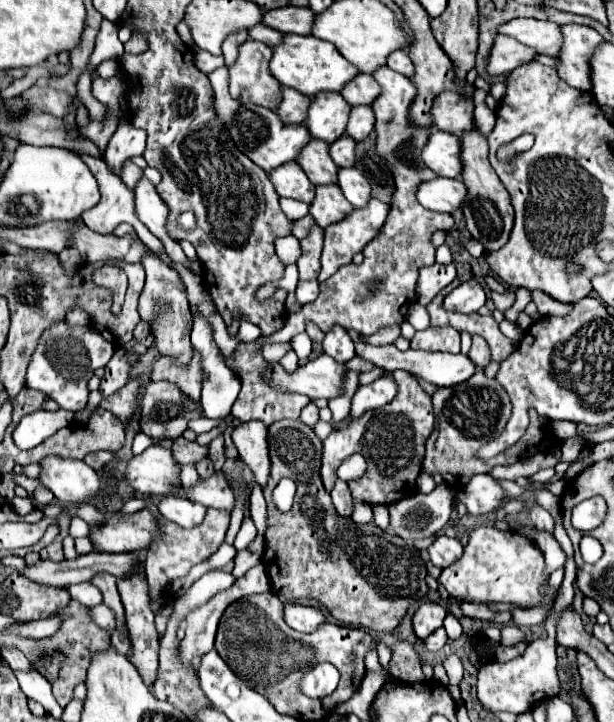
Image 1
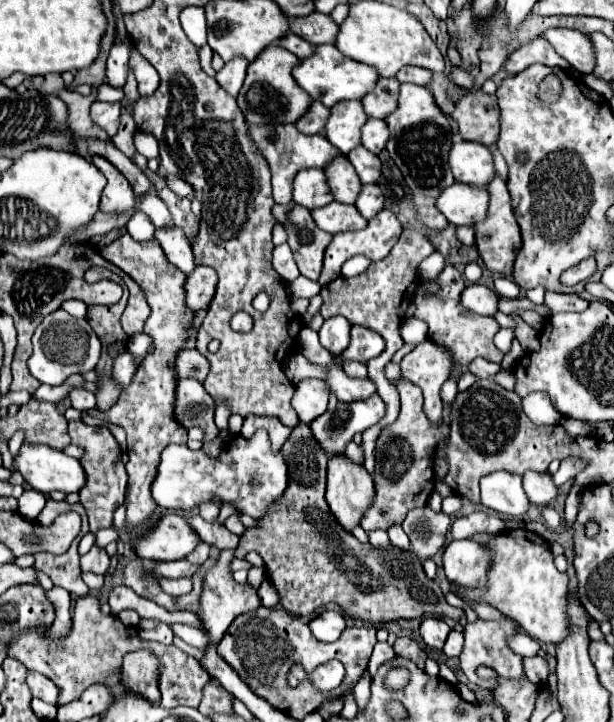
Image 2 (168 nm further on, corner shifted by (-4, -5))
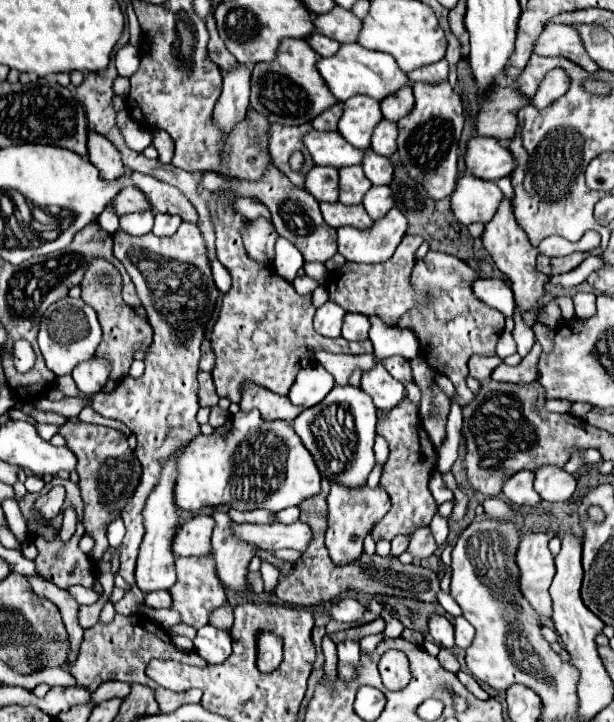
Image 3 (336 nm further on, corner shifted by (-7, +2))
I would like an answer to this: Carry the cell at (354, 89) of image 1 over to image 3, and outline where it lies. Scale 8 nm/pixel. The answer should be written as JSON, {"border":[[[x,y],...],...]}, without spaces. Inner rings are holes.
{"border":[[[403,86],[397,92],[393,92],[391,96],[381,100],[383,116],[387,120],[393,120],[393,122],[403,118],[411,108],[413,108],[413,90],[411,90],[411,86]]]}

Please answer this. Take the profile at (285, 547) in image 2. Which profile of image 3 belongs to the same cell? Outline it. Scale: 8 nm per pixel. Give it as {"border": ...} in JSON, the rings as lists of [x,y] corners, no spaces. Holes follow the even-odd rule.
{"border":[[[321,478],[321,492],[299,504],[299,510],[301,510],[299,520],[309,524],[313,538],[311,538],[307,550],[301,554],[301,558],[297,562],[293,562],[291,572],[285,578],[279,578],[275,596],[281,602],[297,606],[297,608],[307,608],[307,606],[331,602],[347,590],[373,594],[373,596],[385,594],[385,596],[395,596],[395,598],[413,598],[413,600],[421,600],[421,602],[431,602],[431,604],[437,602],[437,594],[441,590],[439,576],[431,568],[421,568],[415,564],[401,564],[393,554],[383,558],[379,554],[369,556],[367,552],[363,552],[361,558],[351,564],[341,564],[341,566],[335,564],[323,542],[325,530],[327,530],[327,502],[325,502],[327,494],[329,494],[329,480]]]}

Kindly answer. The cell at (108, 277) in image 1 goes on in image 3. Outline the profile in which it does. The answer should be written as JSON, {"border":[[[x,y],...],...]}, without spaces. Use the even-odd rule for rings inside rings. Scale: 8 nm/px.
{"border":[[[95,258],[95,260],[89,264],[83,282],[80,284],[81,298],[84,302],[87,302],[91,308],[95,308],[97,318],[99,318],[99,324],[101,324],[101,328],[103,328],[103,340],[101,340],[95,356],[107,360],[109,366],[111,366],[109,380],[107,380],[107,384],[105,384],[105,388],[103,388],[105,394],[113,392],[115,386],[127,376],[129,366],[131,366],[131,362],[133,362],[133,348],[135,348],[135,344],[145,344],[145,346],[149,346],[149,344],[151,344],[151,336],[153,336],[151,326],[149,326],[145,320],[141,320],[141,318],[123,302],[121,295],[122,286],[123,282],[118,270],[103,258]],[[102,276],[108,276],[111,279],[111,286],[113,286],[113,288],[103,288],[103,286],[100,285],[100,278]]]}

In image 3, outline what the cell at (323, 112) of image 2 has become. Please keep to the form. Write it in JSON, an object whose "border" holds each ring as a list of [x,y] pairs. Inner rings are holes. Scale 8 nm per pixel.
{"border":[[[335,102],[331,108],[313,118],[311,126],[315,130],[337,130],[337,120],[341,118],[341,112],[343,112],[343,102]]]}

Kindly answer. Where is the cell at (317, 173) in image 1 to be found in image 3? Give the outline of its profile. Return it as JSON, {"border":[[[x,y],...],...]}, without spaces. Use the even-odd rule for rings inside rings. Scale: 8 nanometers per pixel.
{"border":[[[359,164],[339,168],[339,178],[341,178],[339,200],[343,204],[361,204],[365,192],[373,186],[373,184],[369,184],[367,176],[363,176],[363,170]]]}

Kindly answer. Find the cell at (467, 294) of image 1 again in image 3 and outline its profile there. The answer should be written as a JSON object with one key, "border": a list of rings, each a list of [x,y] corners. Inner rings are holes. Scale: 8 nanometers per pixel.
{"border":[[[477,278],[471,288],[473,288],[473,294],[483,304],[499,310],[505,316],[513,316],[515,300],[513,300],[513,292],[511,292],[509,282],[505,282],[501,278]]]}

